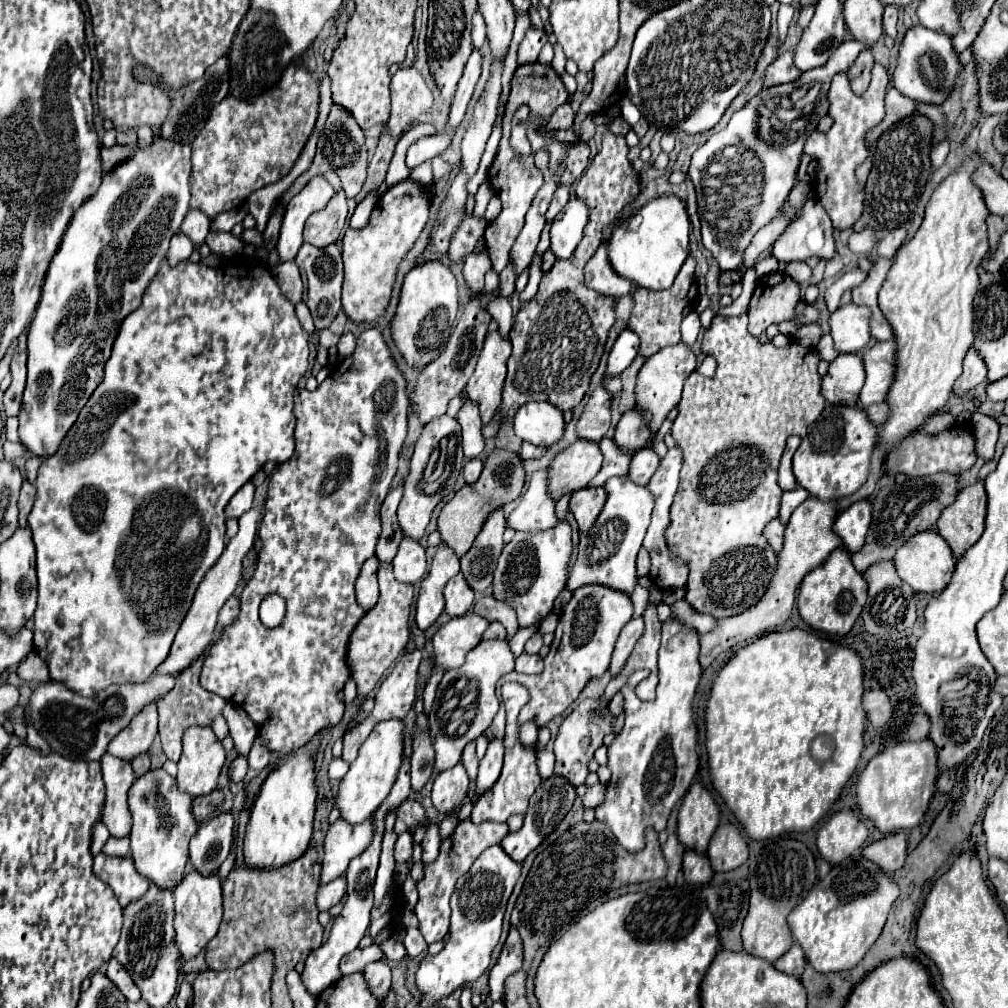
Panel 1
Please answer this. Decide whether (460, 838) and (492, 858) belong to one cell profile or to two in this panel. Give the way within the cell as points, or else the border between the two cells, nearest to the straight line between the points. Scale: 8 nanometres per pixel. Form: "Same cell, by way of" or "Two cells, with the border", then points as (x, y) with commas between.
Two cells, with the border (451, 897), (458, 878), (461, 878), (469, 871), (477, 857), (484, 853), (485, 849), (500, 844)

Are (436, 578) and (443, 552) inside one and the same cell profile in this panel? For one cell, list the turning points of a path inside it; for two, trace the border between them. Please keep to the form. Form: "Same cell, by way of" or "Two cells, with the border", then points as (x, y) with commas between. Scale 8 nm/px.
Same cell, by way of (441, 565)

